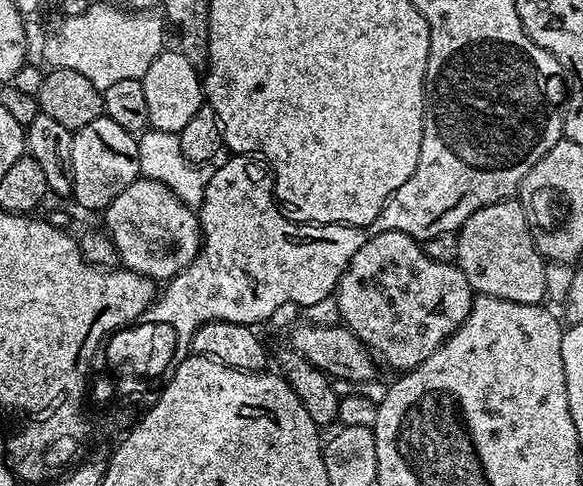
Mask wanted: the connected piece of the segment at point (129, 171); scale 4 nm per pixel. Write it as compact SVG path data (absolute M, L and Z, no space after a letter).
M101 116L75 131L72 139L74 149L70 152L71 197L76 198L77 204L84 210L103 212L131 182L141 177L137 135L126 132L126 128L114 124L114 120Z

